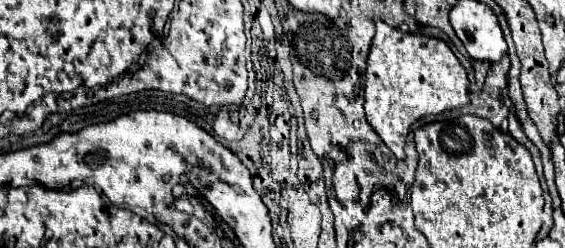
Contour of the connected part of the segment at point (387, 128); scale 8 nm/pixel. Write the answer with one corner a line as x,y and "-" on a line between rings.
386,23
376,25
364,77
366,119
396,159
404,159
406,135
416,119
428,113
460,109
468,105
470,97
466,71
442,39
402,33

